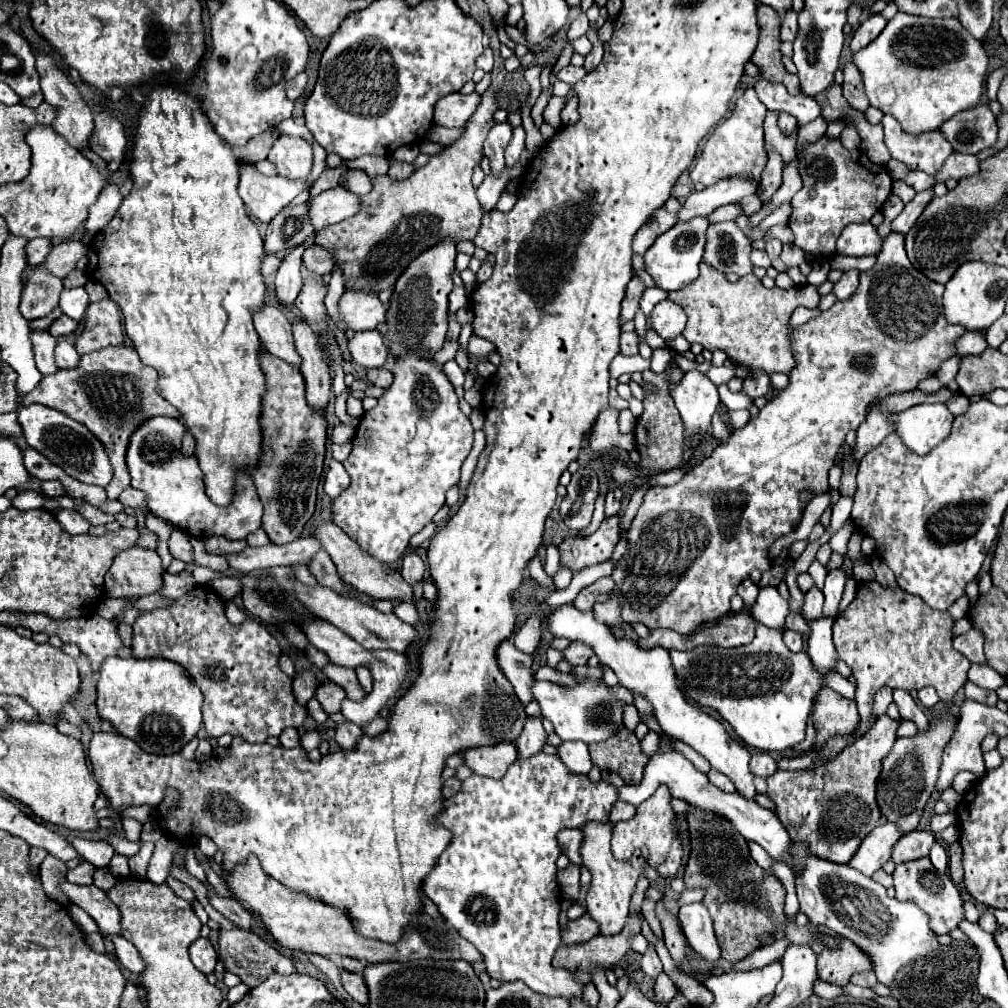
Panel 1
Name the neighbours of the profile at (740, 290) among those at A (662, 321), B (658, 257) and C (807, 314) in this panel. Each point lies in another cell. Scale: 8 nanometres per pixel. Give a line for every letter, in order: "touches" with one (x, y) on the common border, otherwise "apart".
A: touches (682, 310)
B: touches (689, 284)
C: touches (795, 309)

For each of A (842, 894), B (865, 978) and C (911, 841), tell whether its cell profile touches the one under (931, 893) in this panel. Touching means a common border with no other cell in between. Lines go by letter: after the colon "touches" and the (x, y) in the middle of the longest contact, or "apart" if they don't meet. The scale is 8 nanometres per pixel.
A: touches (921, 911)
B: apart
C: touches (912, 859)

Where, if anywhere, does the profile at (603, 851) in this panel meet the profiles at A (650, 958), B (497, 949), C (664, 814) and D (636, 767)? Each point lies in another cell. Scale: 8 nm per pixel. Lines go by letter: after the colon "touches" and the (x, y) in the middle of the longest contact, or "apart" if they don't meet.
A: apart
B: touches (593, 820)
C: touches (612, 851)
D: apart

